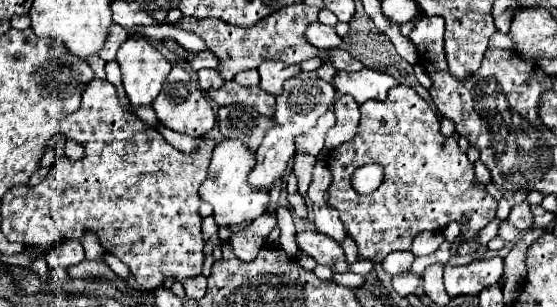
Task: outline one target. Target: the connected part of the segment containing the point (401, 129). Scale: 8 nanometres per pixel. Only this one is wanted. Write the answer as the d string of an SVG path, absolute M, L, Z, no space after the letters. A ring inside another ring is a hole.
M398 85L390 89L386 101L364 103L356 137L330 151L326 157L326 165L332 173L332 183L328 187L328 203L340 213L348 235L356 241L358 257L368 257L374 263L380 263L392 251L410 249L412 239L420 231L442 231L446 223L460 221L462 237L474 239L476 233L496 217L496 199L490 197L484 187L474 185L474 165L468 161L466 153L460 151L454 137L442 135L440 117L436 109L408 85ZM366 163L382 165L384 181L374 193L360 195L358 191L354 191L350 179L352 173Z

